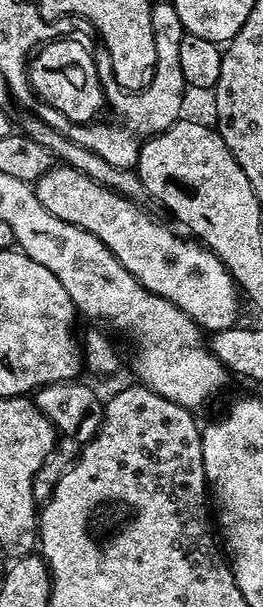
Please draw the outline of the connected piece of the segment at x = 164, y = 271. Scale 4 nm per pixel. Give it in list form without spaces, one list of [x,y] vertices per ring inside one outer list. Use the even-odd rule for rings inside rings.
[[[52,166],[33,186],[37,201],[41,201],[53,217],[61,217],[61,221],[69,221],[93,233],[145,289],[173,301],[173,305],[180,307],[204,332],[214,333],[236,326],[241,291],[227,266],[208,247],[191,237],[182,239],[161,220],[142,211],[136,200],[126,199],[72,167]]]

